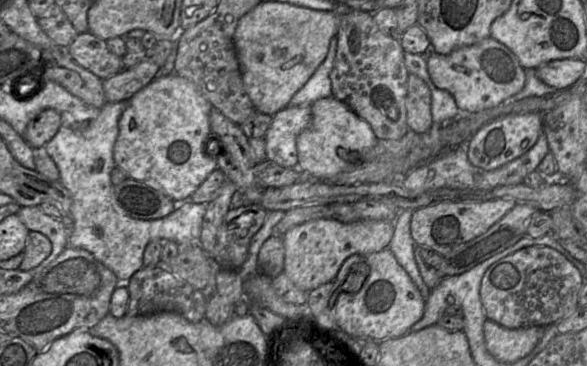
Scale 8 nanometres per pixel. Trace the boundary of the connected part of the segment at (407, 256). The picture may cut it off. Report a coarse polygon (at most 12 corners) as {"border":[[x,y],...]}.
{"border":[[399,211],[388,248],[426,302],[425,285],[414,257],[413,211]]}

